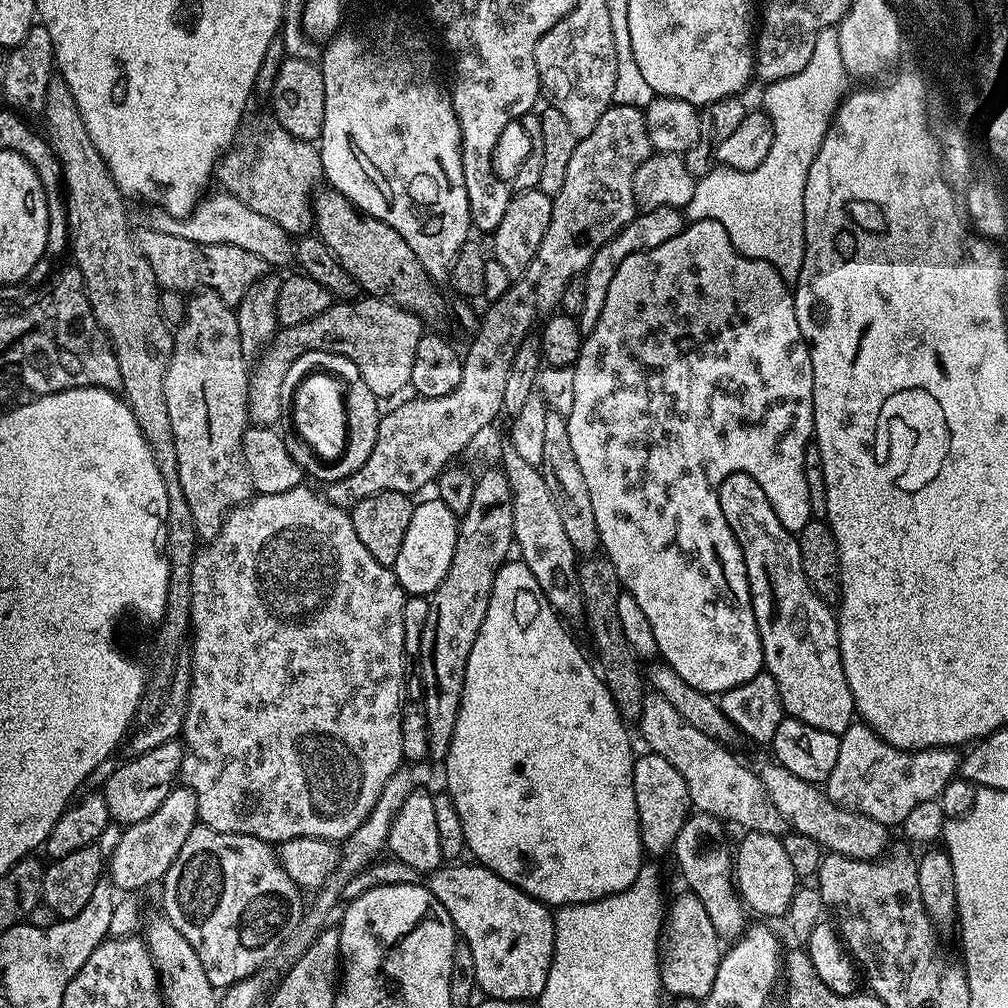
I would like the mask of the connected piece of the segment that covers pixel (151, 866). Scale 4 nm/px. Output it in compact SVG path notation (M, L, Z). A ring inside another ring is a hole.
M186 786L173 788L166 802L162 802L162 806L158 806L158 810L150 814L150 818L137 824L129 824L123 829L118 846L110 853L106 864L106 872L113 885L124 894L136 894L132 892L147 884L159 885L166 870L172 868L174 858L182 854L182 846L190 838L190 830L196 827L196 796Z

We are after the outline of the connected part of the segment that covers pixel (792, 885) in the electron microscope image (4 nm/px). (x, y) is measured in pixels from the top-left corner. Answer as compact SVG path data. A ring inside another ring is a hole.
M744 832L741 837L740 845L738 845L737 848L734 848L734 883L737 892L740 893L740 898L745 909L747 909L749 913L757 912L757 914L760 915L757 917L760 918L768 918L764 916L780 916L780 918L787 917L788 907L790 906L790 902L794 898L794 894L798 887L798 877L794 874L794 866L790 866L790 858L786 854L786 846L784 845L783 839L778 836L771 836L770 834L762 834L761 832Z

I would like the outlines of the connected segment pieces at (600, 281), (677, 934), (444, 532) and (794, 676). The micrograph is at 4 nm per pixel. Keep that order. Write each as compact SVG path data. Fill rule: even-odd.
M655 208L649 212L641 211L618 235L610 238L610 242L606 242L606 246L602 246L598 254L594 254L588 269L582 273L586 282L586 298L582 301L582 310L578 317L581 332L587 334L594 330L598 322L598 314L602 314L602 306L606 306L606 294L610 291L610 282L622 261L630 258L630 254L635 252L645 252L654 246L662 246L662 242L670 242L670 238L677 236L685 226L686 216L679 208Z
M684 890L666 908L666 931L662 936L662 955L660 957L660 986L669 997L694 998L703 1001L718 978L718 966L722 955L722 941L706 914L706 906L692 892Z
M439 498L424 500L421 504L419 501L413 507L410 527L402 537L398 558L390 565L408 596L431 597L432 591L444 581L446 570L450 570L450 562L454 559L459 529L458 517Z
M735 472L727 476L720 487L720 501L722 502L722 514L726 518L726 526L730 526L730 530L734 534L734 538L744 555L744 565L746 566L746 574L748 575L748 589L752 595L752 605L754 606L754 618L758 622L758 634L760 635L762 650L764 651L764 668L774 678L774 682L778 682L778 694L782 698L782 706L785 713L791 719L806 722L806 726L818 726L818 730L826 730L827 732L837 734L845 732L853 724L857 710L854 698L850 694L850 686L846 682L846 674L842 670L838 620L834 615L833 609L818 598L818 594L812 589L810 582L806 578L806 574L802 570L799 539L786 526L782 526L782 522L778 522L778 514L774 514L774 506L770 506L770 498L766 498L762 486L758 486L758 482L754 482L754 478L750 478L750 474Z

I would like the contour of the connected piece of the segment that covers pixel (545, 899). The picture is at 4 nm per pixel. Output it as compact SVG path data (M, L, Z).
M520 558L509 559L498 570L498 574L494 578L494 590L490 594L490 606L486 606L486 618L482 618L482 630L478 630L477 641L474 642L474 648L470 651L469 662L466 663L465 686L462 690L460 709L457 714L457 725L454 726L453 740L450 742L448 756L445 757L442 763L444 769L444 780L446 790L450 794L450 798L454 802L454 806L458 810L458 818L462 818L462 826L464 827L464 843L469 853L473 852L475 859L483 864L485 868L492 872L497 872L502 878L506 878L506 882L510 882L514 886L521 888L526 894L537 897L543 904L549 906L563 906L566 904L592 904L595 900L606 898L610 894L618 894L636 881L641 868L646 863L646 853L642 846L642 838L640 837L640 823L638 822L638 806L634 802L634 782L632 781L632 765L634 763L634 751L632 752L632 740L628 737L629 725L623 718L620 717L620 711L616 709L614 698L610 694L604 681L601 680L599 671L594 667L593 661L584 657L584 652L578 645L572 641L570 633L564 629L565 621L561 619L557 611L552 608L550 602L547 601L546 594L542 592L542 588L538 586L538 581L533 574L524 565Z

